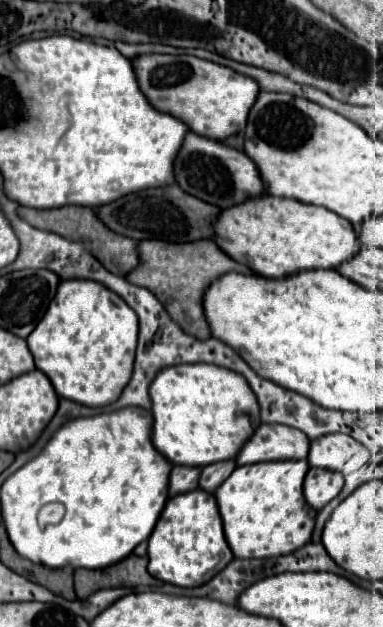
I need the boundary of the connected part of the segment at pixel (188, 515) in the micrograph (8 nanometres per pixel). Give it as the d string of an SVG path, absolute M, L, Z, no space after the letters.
M197 488L169 498L153 534L149 536L147 556L151 576L183 588L203 586L219 574L233 560L233 552L223 534L215 496Z

